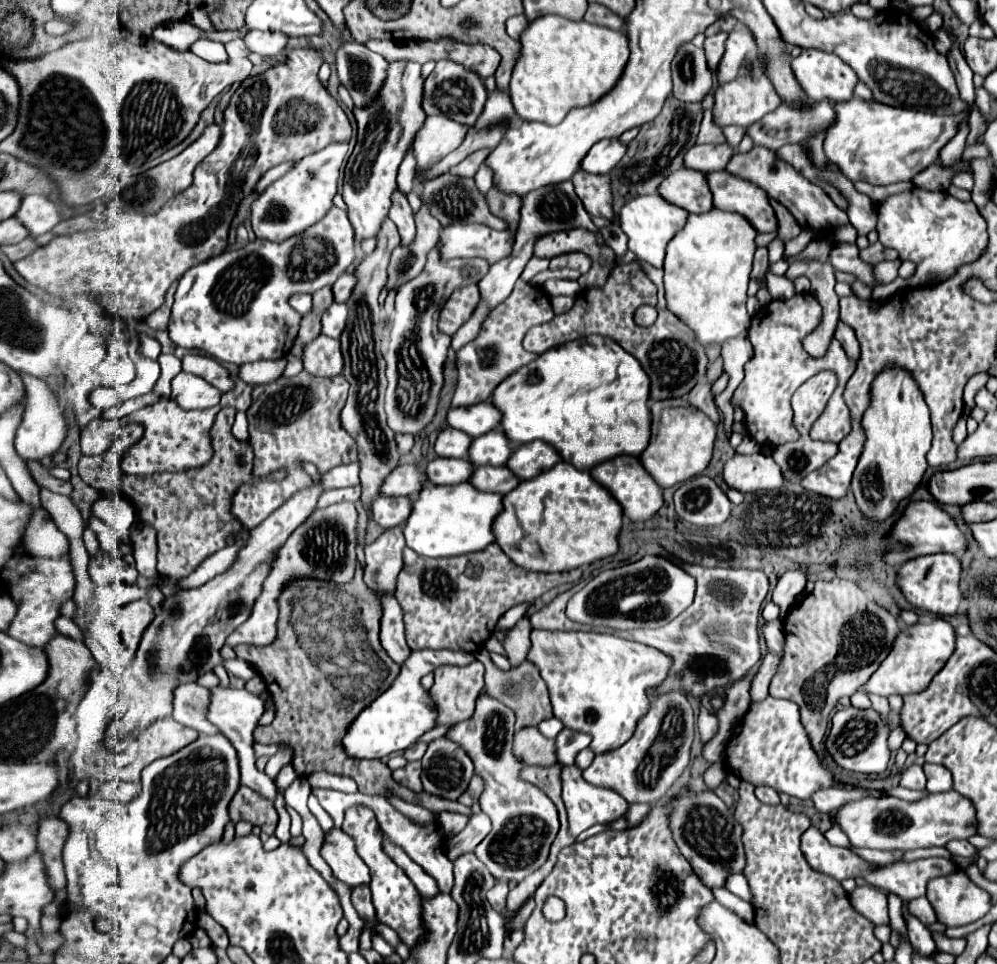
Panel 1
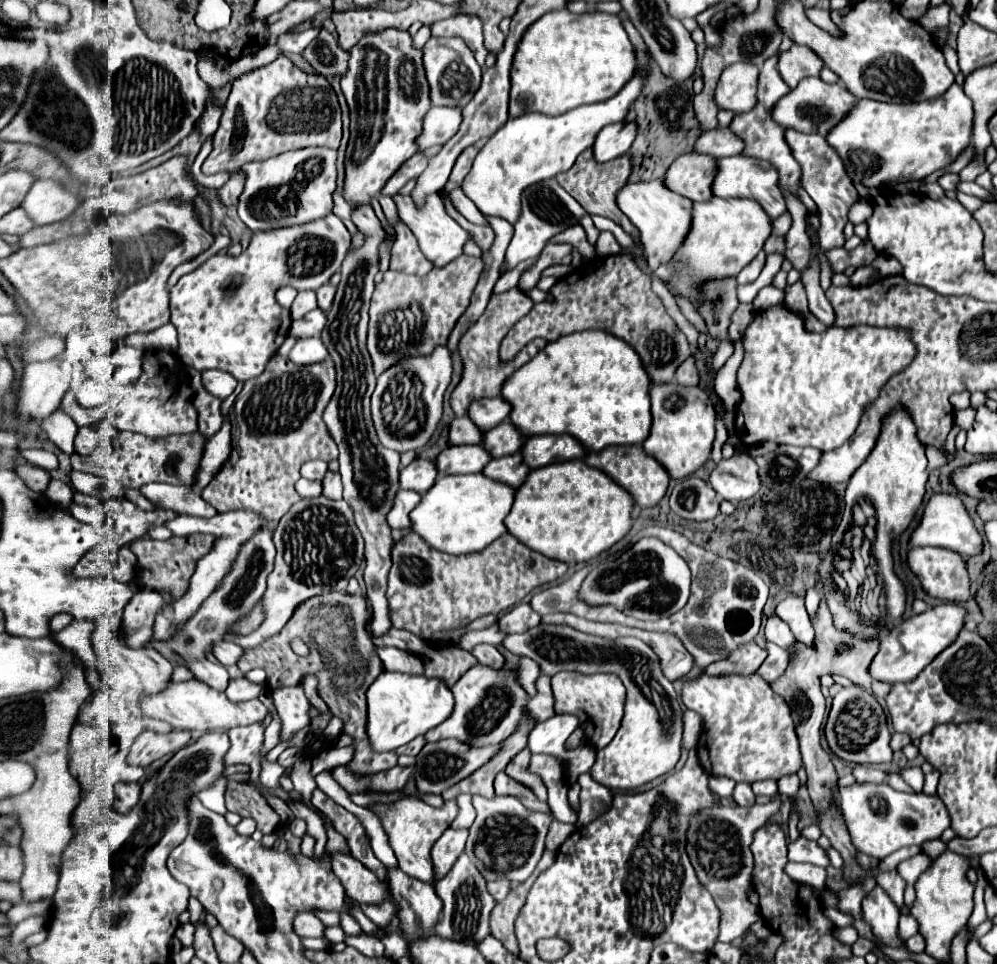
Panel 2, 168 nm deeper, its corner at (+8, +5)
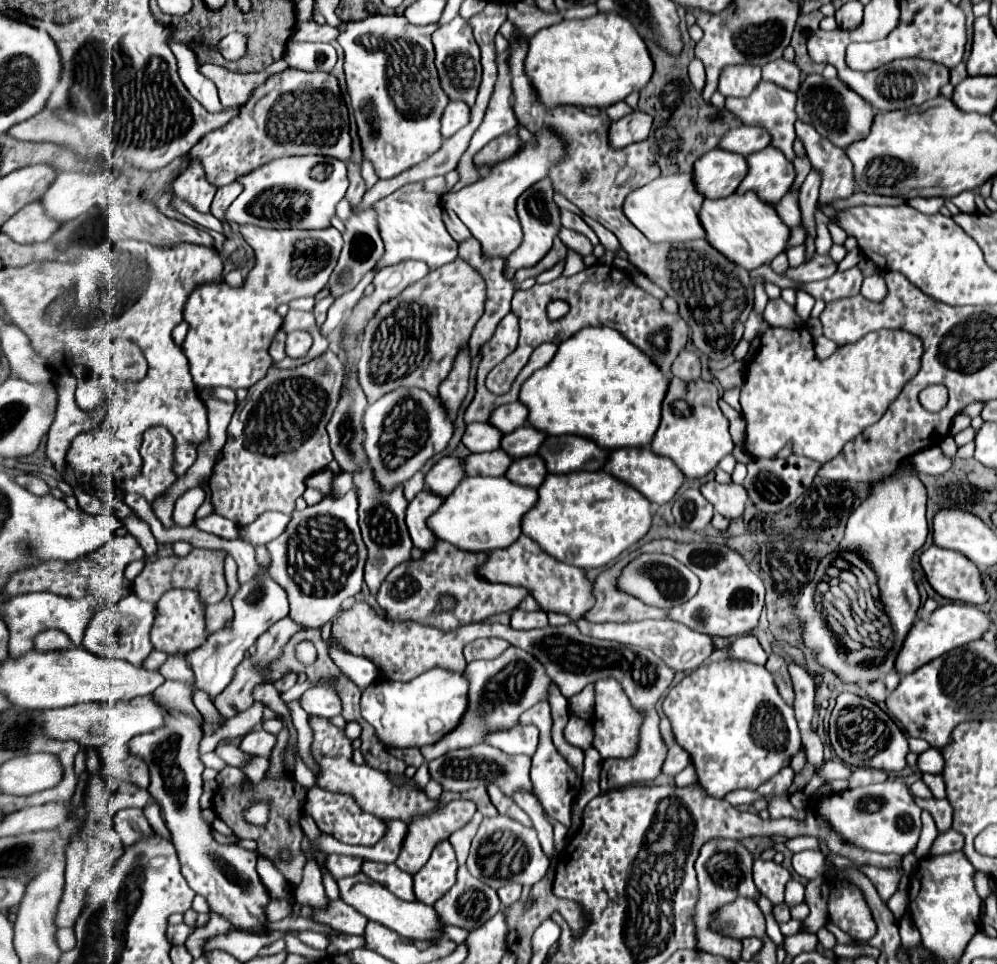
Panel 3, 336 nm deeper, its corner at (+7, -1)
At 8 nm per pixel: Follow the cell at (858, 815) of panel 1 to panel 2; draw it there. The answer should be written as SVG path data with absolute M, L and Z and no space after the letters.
M854 782L852 786L840 788L842 812L852 836L852 844L858 852L868 854L872 858L886 858L904 846L920 846L926 840L940 838L940 834L950 826L950 816L942 800L938 796L906 794L888 786L888 782Z

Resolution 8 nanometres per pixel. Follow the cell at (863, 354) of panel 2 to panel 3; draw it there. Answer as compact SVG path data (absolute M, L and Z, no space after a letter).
M771 326L761 338L761 348L755 358L747 364L745 384L741 388L741 412L747 422L745 450L755 458L773 458L787 440L795 442L795 454L813 458L817 462L827 462L835 458L843 446L859 436L867 426L875 424L895 396L903 390L907 380L915 378L919 372L919 362L923 356L923 342L915 334L905 330L875 330L861 340L839 346L829 358L819 360L813 350L813 338L807 326L781 328Z

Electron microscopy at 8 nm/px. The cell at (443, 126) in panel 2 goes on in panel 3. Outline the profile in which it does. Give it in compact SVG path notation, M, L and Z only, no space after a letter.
M449 102L441 116L441 134L443 138L451 138L457 130L461 130L469 122L469 108L465 102Z

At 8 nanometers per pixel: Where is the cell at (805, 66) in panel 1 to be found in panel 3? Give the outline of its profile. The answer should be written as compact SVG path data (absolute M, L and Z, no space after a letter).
M779 58L779 60L763 66L763 80L775 82L781 88L797 92L801 86L801 68L795 62Z

